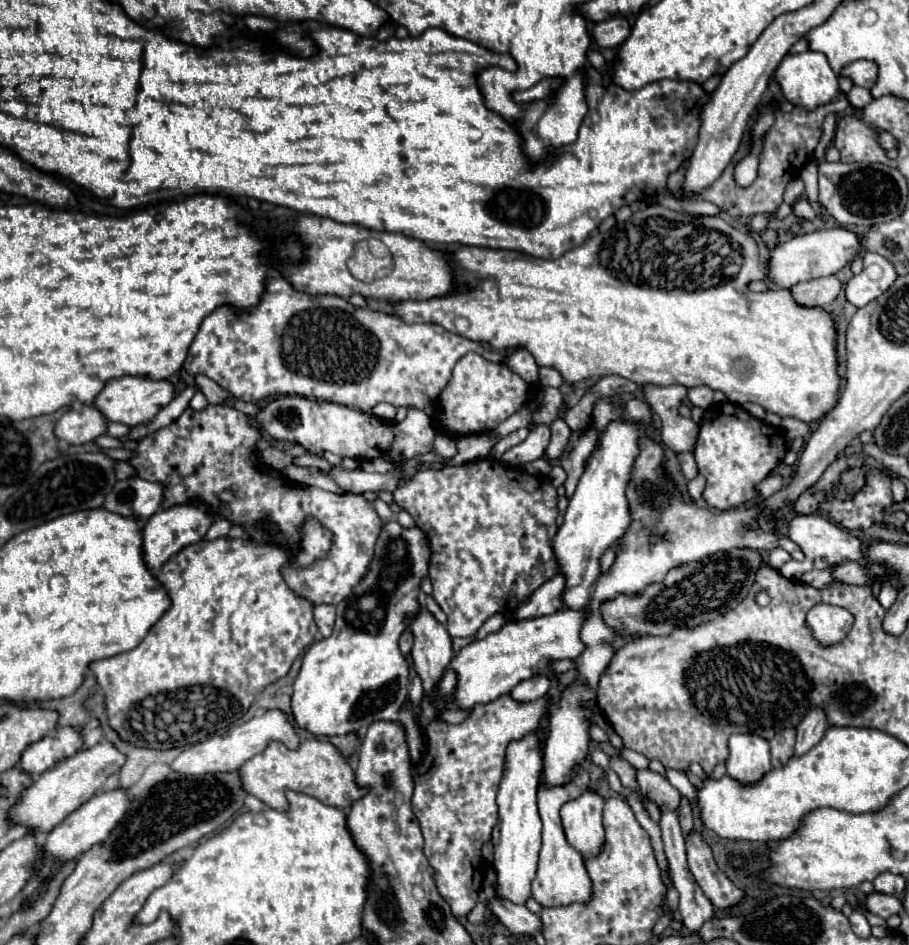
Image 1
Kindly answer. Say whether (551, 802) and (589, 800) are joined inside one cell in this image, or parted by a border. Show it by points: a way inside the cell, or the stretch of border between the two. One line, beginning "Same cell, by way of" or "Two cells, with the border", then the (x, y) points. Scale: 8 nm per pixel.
Two cells, with the border (585, 858), (568, 843), (560, 811), (564, 803), (580, 797), (589, 788)

